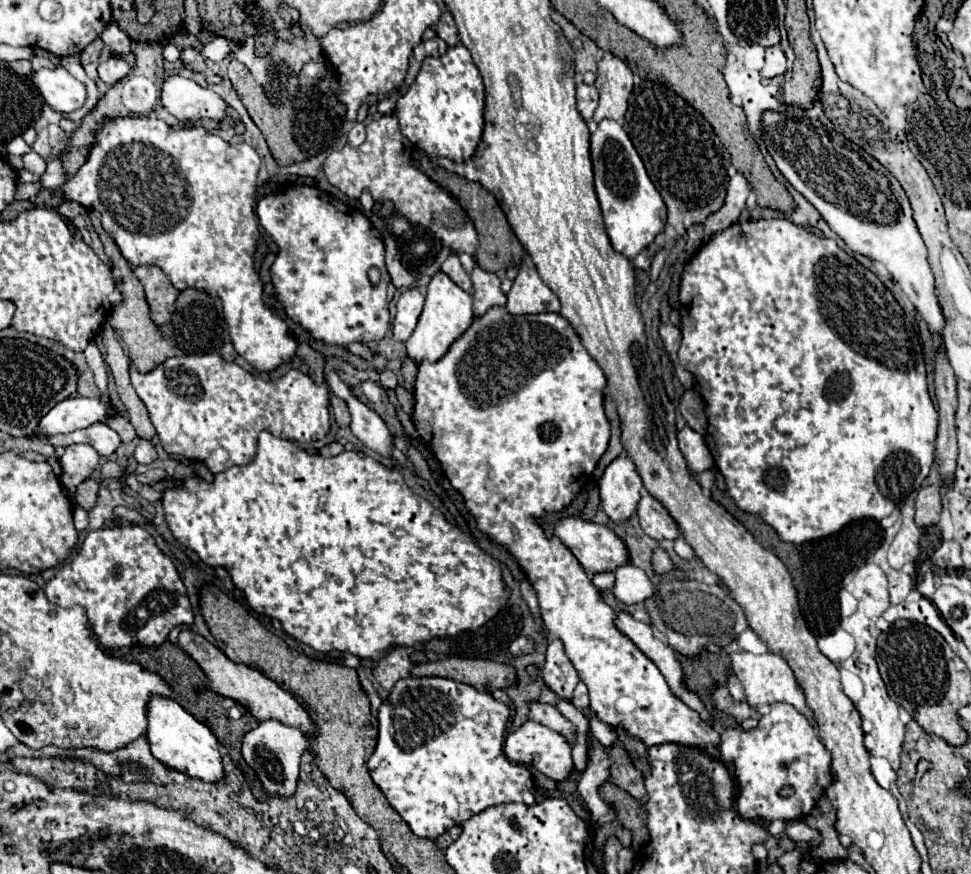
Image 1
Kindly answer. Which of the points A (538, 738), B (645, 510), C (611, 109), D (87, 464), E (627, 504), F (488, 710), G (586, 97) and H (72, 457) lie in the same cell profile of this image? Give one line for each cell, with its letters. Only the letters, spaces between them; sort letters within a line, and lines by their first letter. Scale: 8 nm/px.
A
B
C
D H
E
F
G

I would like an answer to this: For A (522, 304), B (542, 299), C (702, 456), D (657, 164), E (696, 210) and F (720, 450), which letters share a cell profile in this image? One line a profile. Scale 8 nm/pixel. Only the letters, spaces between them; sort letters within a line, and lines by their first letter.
A B
C
D E
F

